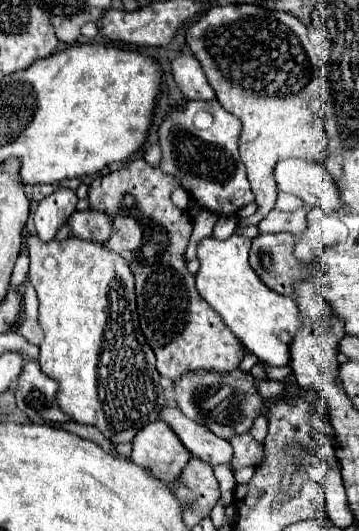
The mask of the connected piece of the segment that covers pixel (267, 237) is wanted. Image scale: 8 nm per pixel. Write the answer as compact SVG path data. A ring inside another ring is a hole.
M261 234L251 242L249 264L257 276L275 292L283 296L293 294L291 282L295 278L311 278L313 274L293 258L293 234Z

